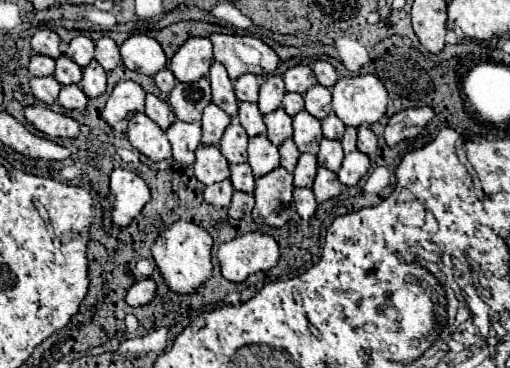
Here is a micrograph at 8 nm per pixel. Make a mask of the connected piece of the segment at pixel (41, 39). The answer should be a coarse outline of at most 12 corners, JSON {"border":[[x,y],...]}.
{"border":[[41,28],[31,38],[37,54],[57,58],[61,38],[51,28]]}

